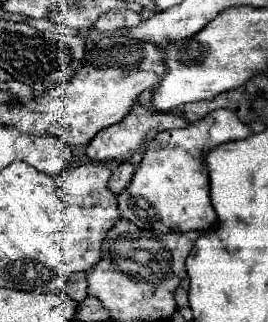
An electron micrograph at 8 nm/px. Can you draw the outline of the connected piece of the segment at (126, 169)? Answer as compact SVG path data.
M130 162L120 164L120 166L114 170L112 178L110 178L110 188L112 188L112 192L114 192L114 194L120 194L120 192L130 184L132 176L134 176L134 166L132 166Z

